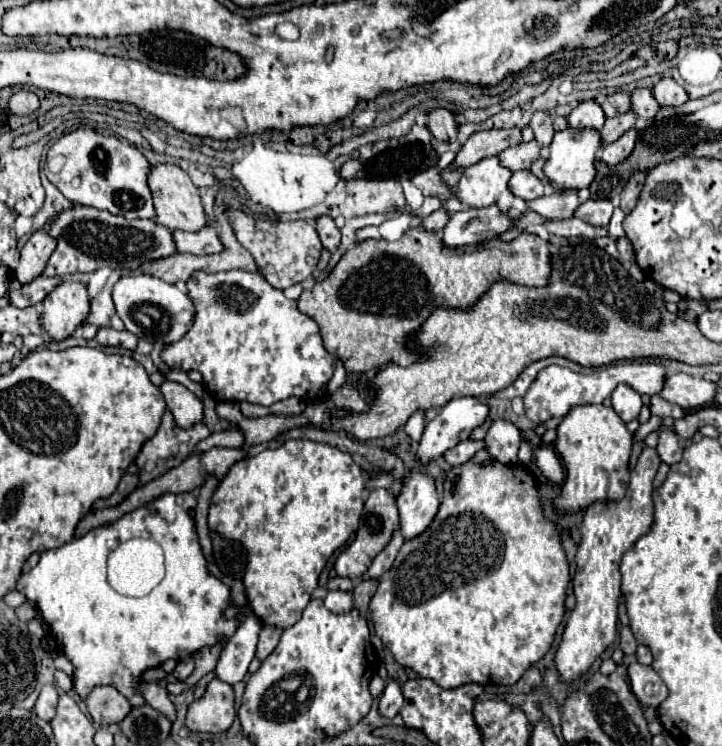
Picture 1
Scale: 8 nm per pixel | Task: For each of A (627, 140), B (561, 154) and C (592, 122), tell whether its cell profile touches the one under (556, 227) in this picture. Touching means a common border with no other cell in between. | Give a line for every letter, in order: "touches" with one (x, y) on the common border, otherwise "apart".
A: apart
B: apart
C: apart

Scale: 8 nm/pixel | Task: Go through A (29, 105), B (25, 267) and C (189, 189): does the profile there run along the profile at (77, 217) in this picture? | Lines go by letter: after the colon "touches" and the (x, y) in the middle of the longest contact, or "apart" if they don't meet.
A: apart
B: touches (52, 251)
C: touches (161, 224)

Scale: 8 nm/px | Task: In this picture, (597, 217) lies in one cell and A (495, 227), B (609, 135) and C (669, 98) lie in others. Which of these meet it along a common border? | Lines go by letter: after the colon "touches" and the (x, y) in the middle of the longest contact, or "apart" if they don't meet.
A: apart
B: apart
C: apart

